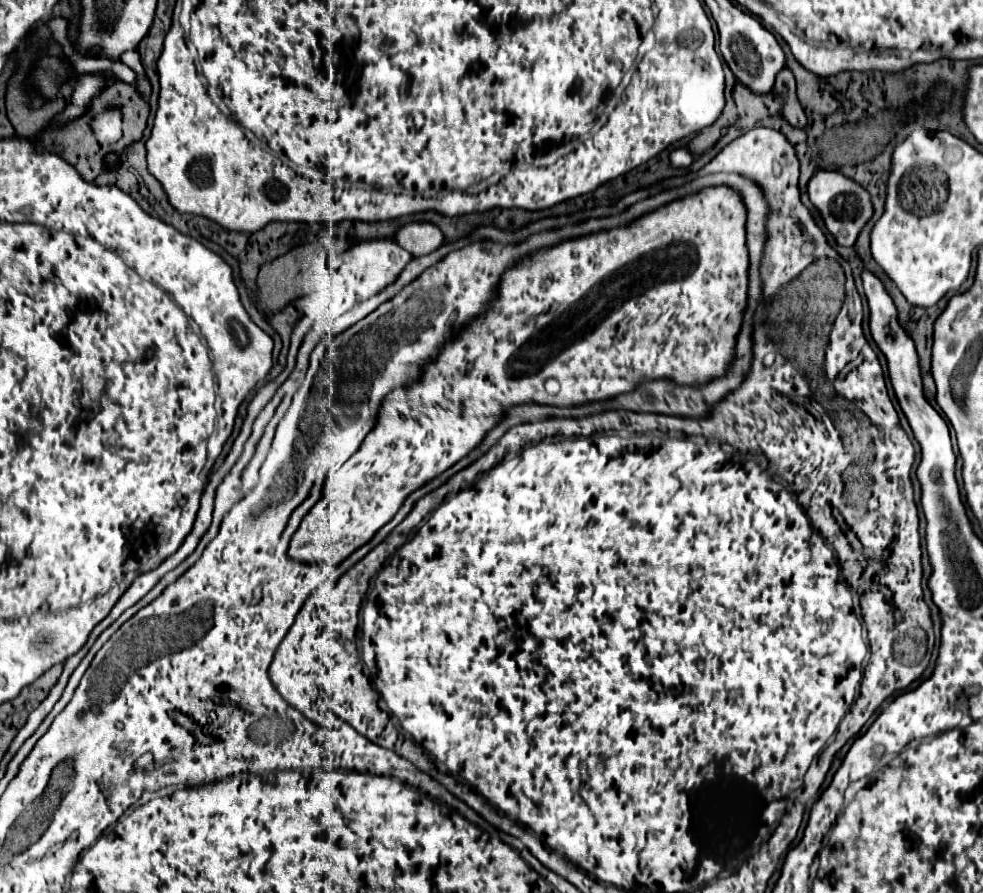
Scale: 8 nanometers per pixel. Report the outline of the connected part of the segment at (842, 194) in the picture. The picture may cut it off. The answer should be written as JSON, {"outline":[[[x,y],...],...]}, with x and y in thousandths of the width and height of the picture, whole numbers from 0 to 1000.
{"outline":[[[833,190],[821,208],[821,217],[825,228],[833,235],[839,255],[847,262],[847,267],[851,269],[854,275],[868,275],[872,269],[872,262],[876,260],[876,255],[880,253],[880,249],[884,246],[884,242],[888,240],[886,226],[884,226],[884,217],[880,215],[880,211],[876,211],[874,206],[870,206],[868,202],[860,199],[854,193],[841,193],[841,190]]]}

